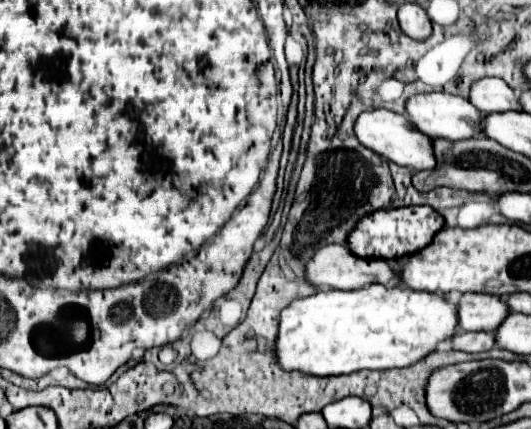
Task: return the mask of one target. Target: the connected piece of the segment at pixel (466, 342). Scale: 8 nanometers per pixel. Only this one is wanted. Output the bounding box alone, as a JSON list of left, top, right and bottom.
[449,332,495,352]

